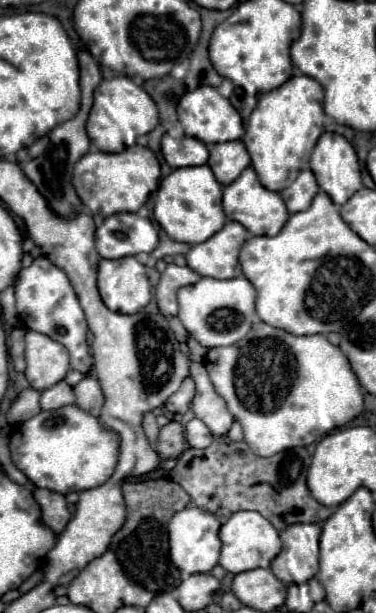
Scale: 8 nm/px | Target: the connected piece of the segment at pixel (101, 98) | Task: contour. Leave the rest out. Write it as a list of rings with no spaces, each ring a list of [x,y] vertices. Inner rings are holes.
[[[117,76],[111,80],[103,80],[97,86],[95,102],[87,120],[87,134],[101,152],[121,152],[136,144],[138,137],[154,130],[158,122],[157,106],[153,98],[131,78]],[[113,122],[117,122],[117,130],[113,130]]]

